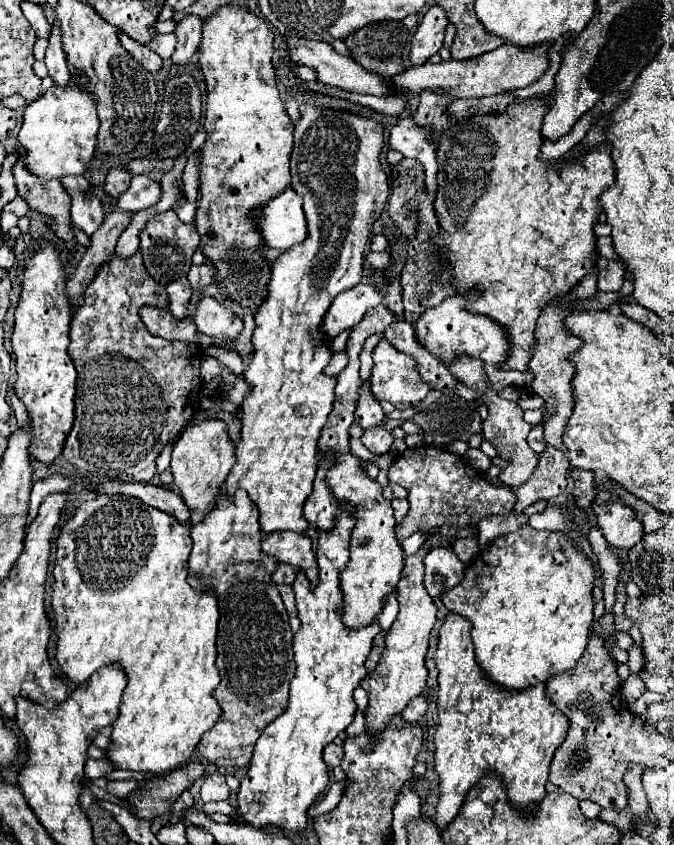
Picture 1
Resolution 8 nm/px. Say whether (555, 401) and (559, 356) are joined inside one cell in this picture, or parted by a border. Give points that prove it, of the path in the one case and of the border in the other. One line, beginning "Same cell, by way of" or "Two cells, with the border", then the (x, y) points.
Same cell, by way of (556, 378)

